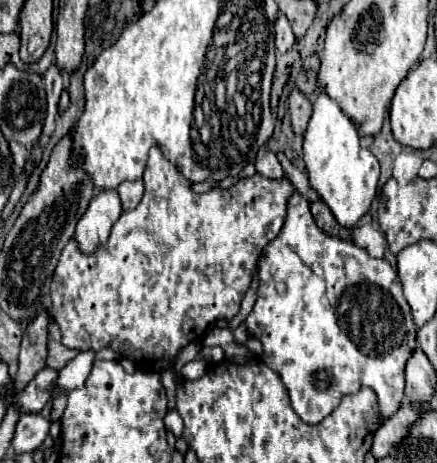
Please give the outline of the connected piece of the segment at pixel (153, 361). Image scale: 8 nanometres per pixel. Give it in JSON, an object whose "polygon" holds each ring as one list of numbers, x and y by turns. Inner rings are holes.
{"polygon":[[152,148,150,150,150,158,148,158,148,164,146,164,146,172,144,172,144,198,142,202,134,208,134,210,128,210,128,212,122,212,120,220,112,226,112,232,110,232,110,238,108,242,100,244,96,248,96,252,92,254,84,254,80,248,78,248,78,242,72,238,64,250,62,250,62,256,60,256,60,262,54,270,54,278,52,278,52,286,50,286,50,312,52,316,56,318,58,326,60,326,60,332,62,332,62,344,66,348,76,348,76,350,102,350,102,348,112,348,114,352,118,354,124,354,124,358,132,360,134,366,138,370,144,370,144,372,164,372,168,370,172,364,174,364,174,358,178,356,178,352,188,346,190,342,202,342,202,338,206,336,208,328,212,328,218,320,232,320,238,312,240,312,240,302,244,298,244,294,248,292,250,284,252,284,252,276,254,276,254,268,256,268,256,260,262,252,262,248,274,240,280,232,280,228,284,226,284,220,286,220,286,202,288,202,288,196,292,194,292,184,290,180,268,180,260,174,254,174,252,178,246,178,246,180,240,180,238,184,230,186,230,188,214,188,210,192,204,192,204,194,198,194,194,192,190,186,192,182,180,172,180,168,176,168,176,164,172,164,162,152,160,148]]}

